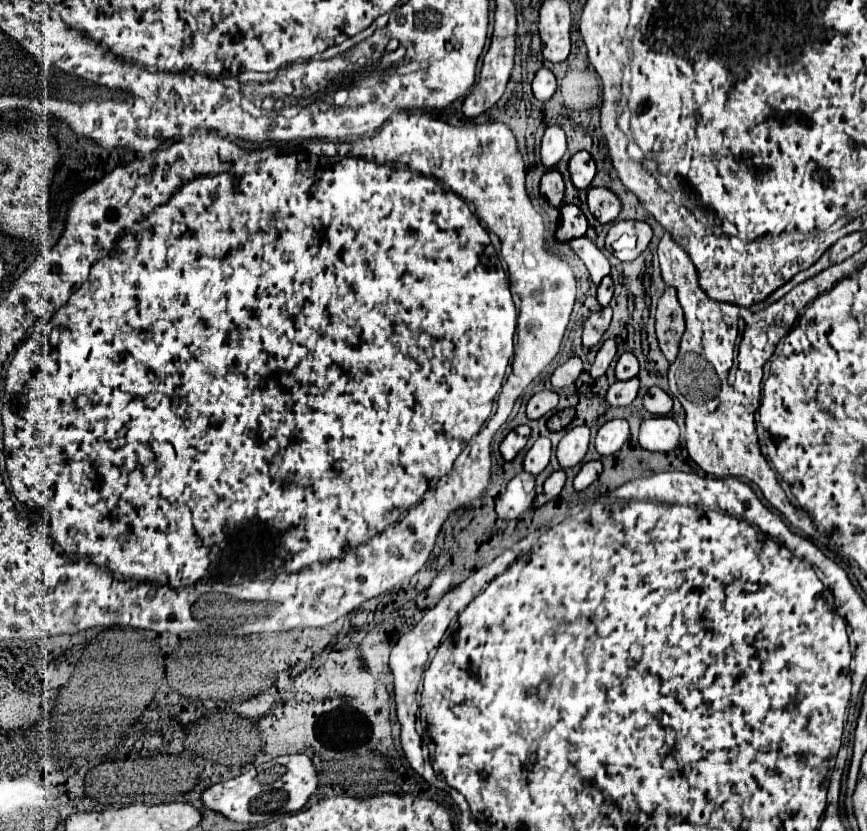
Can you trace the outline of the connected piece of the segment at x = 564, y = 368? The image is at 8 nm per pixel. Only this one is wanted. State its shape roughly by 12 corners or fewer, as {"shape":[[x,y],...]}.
{"shape":[[573,356],[555,368],[555,390],[571,386],[581,374],[581,360]]}

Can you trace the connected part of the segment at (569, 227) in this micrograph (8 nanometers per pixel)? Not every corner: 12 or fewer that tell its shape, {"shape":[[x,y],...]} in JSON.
{"shape":[[573,204],[561,206],[555,240],[585,236],[587,218]]}

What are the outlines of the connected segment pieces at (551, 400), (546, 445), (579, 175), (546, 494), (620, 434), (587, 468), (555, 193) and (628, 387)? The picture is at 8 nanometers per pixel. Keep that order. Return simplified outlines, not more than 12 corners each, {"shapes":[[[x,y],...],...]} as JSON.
{"shapes":[[[543,390],[527,402],[527,418],[537,420],[557,406],[557,392]],[[539,438],[525,456],[525,472],[537,476],[551,456],[551,440]],[[589,152],[569,160],[569,176],[575,188],[585,190],[595,176]],[[553,472],[543,484],[543,492],[533,500],[533,508],[559,496],[565,486],[565,472]],[[607,420],[597,436],[599,454],[615,454],[629,438],[627,420]],[[585,462],[573,480],[575,490],[585,490],[599,478],[601,462]],[[557,170],[541,178],[541,196],[551,206],[563,204],[563,178]],[[639,378],[615,382],[607,392],[611,406],[629,406],[639,394]]]}

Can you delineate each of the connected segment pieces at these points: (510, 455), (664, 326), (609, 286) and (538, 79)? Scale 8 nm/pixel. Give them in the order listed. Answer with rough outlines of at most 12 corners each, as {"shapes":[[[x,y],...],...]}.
{"shapes":[[[517,426],[501,442],[501,456],[513,460],[527,444],[531,428]],[[667,288],[657,304],[659,348],[669,362],[679,354],[685,318]],[[605,276],[597,288],[597,300],[607,306],[613,296],[613,280]],[[541,68],[533,78],[537,100],[555,94],[555,76]]]}

